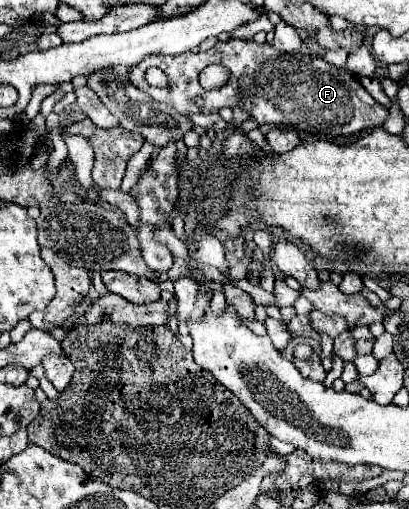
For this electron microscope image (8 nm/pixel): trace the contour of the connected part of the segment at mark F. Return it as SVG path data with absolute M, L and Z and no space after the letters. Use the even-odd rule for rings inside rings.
M242 39L218 43L216 47L204 53L198 51L182 55L150 55L130 71L130 83L146 91L152 99L170 105L180 115L194 115L198 107L194 109L192 99L200 95L206 103L206 109L244 105L258 125L274 123L288 129L306 131L310 135L320 135L326 139L348 137L372 127L382 127L388 119L388 109L378 105L360 85L360 81L356 81L346 71L336 69L328 61L314 59L304 53L280 53L274 51L270 43L256 45L252 41ZM210 63L224 65L230 71L230 79L220 89L206 91L202 89L198 77L202 69ZM150 65L160 67L168 75L168 89L150 87L146 83L144 73Z

